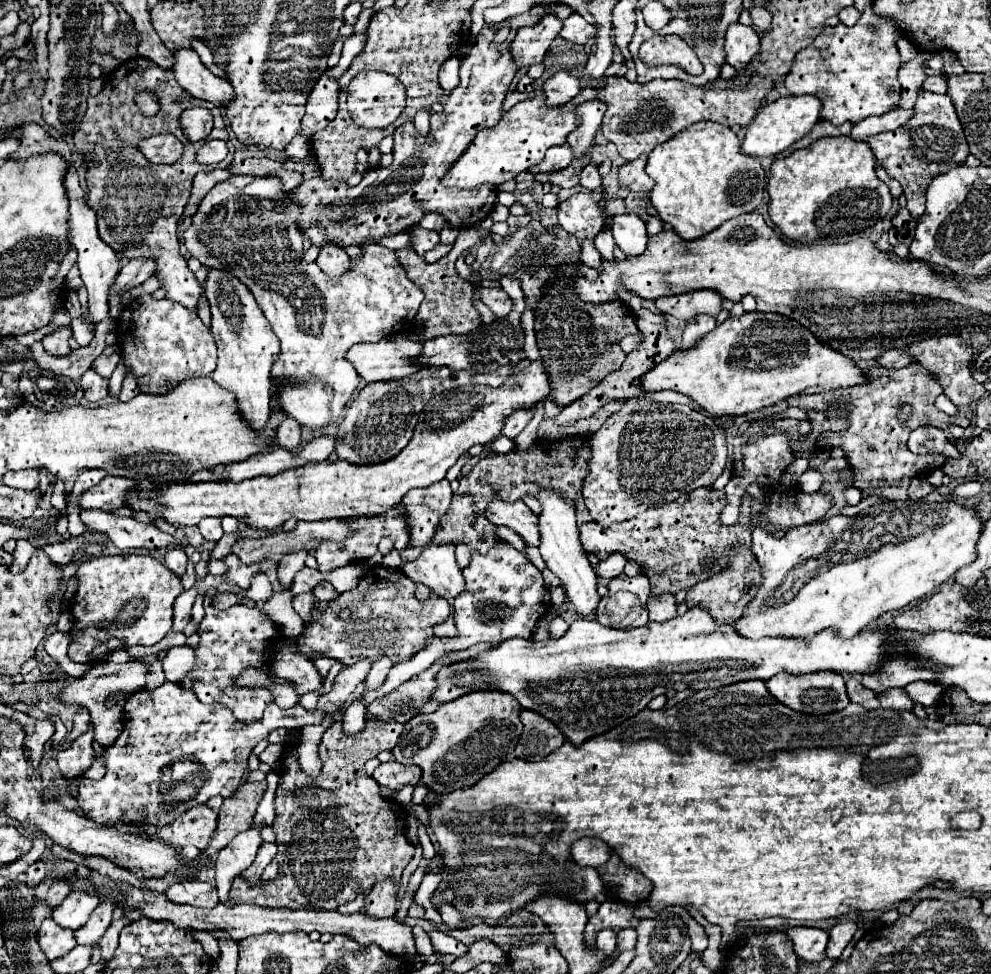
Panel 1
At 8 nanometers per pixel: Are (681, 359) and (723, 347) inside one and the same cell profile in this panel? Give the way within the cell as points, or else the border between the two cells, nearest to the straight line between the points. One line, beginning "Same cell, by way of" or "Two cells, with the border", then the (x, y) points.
Same cell, by way of (702, 360)

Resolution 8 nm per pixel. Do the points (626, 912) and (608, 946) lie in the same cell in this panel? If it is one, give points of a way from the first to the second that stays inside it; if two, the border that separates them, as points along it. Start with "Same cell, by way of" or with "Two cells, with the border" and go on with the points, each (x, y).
Two cells, with the border (595, 949), (596, 934), (601, 929), (604, 928), (614, 929)

